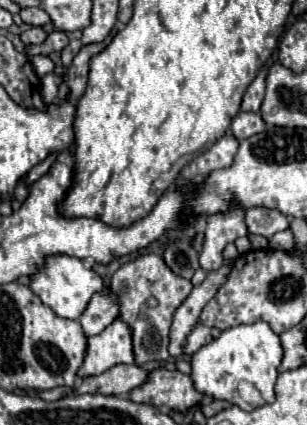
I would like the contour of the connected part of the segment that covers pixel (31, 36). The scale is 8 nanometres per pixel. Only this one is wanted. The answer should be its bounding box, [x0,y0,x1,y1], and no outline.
[20,27,48,45]

